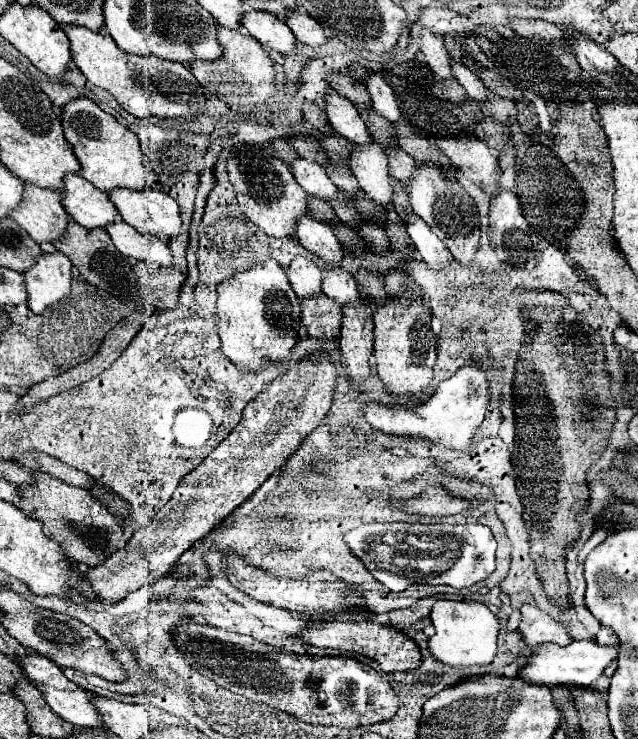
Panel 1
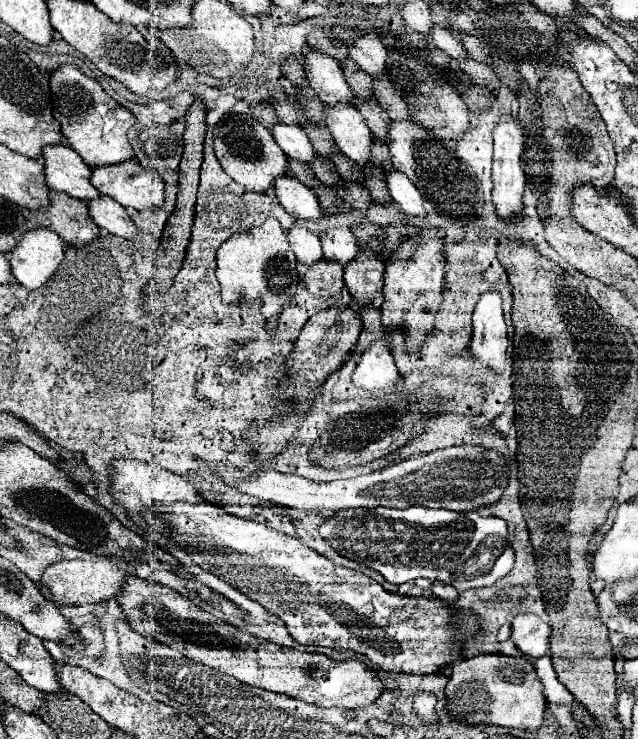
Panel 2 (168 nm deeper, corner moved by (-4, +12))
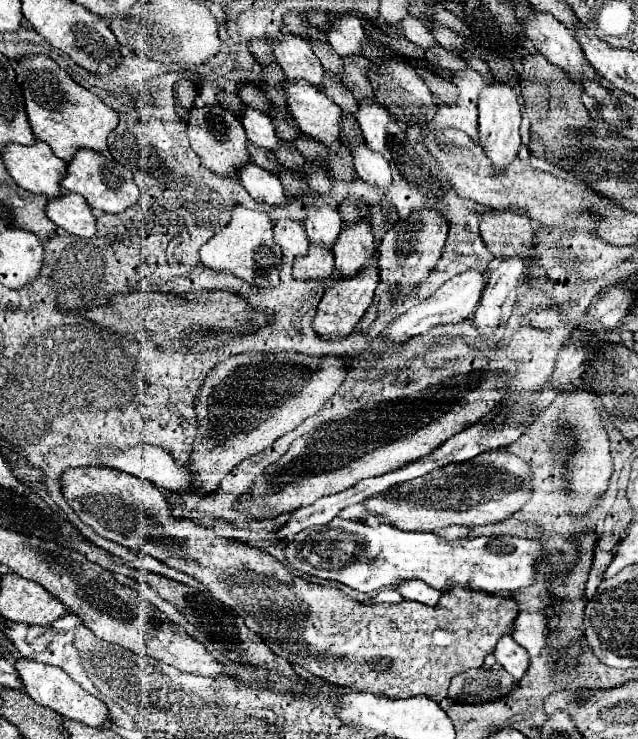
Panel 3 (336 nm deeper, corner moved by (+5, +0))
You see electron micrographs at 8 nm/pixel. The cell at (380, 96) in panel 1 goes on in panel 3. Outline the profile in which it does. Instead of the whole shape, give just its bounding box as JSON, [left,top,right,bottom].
[327,14,365,60]

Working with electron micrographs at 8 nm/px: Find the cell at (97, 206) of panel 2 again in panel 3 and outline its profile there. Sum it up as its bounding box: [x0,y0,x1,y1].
[47,194,97,238]

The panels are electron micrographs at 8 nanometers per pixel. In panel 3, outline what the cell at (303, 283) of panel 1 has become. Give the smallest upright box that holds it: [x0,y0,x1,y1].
[273,220,309,260]

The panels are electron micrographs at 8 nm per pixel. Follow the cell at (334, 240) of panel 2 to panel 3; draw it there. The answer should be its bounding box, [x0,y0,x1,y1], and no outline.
[305,206,341,250]

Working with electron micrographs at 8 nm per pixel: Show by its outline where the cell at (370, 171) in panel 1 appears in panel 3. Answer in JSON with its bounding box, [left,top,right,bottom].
[285,80,341,150]

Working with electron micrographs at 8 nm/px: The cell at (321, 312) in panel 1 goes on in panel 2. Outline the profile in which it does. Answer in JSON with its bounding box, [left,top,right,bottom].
[304,258,344,298]

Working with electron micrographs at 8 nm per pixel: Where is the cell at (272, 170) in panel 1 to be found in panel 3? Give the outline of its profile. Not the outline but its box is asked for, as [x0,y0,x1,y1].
[187,106,251,178]

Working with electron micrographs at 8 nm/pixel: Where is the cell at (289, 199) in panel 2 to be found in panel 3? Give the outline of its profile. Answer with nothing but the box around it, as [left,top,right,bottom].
[239,164,289,206]

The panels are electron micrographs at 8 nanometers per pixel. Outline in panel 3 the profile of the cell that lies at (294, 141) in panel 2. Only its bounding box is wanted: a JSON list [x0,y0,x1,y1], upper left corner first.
[241,108,281,152]

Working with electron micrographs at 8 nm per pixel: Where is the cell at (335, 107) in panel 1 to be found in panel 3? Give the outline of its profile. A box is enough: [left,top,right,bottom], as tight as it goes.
[273,32,325,90]

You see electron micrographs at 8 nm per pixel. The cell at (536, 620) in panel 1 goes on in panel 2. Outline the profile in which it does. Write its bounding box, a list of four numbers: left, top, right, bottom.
[512,614,550,658]

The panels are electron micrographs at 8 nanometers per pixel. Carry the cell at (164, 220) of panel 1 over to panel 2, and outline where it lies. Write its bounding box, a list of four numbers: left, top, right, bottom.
[92,160,164,208]

